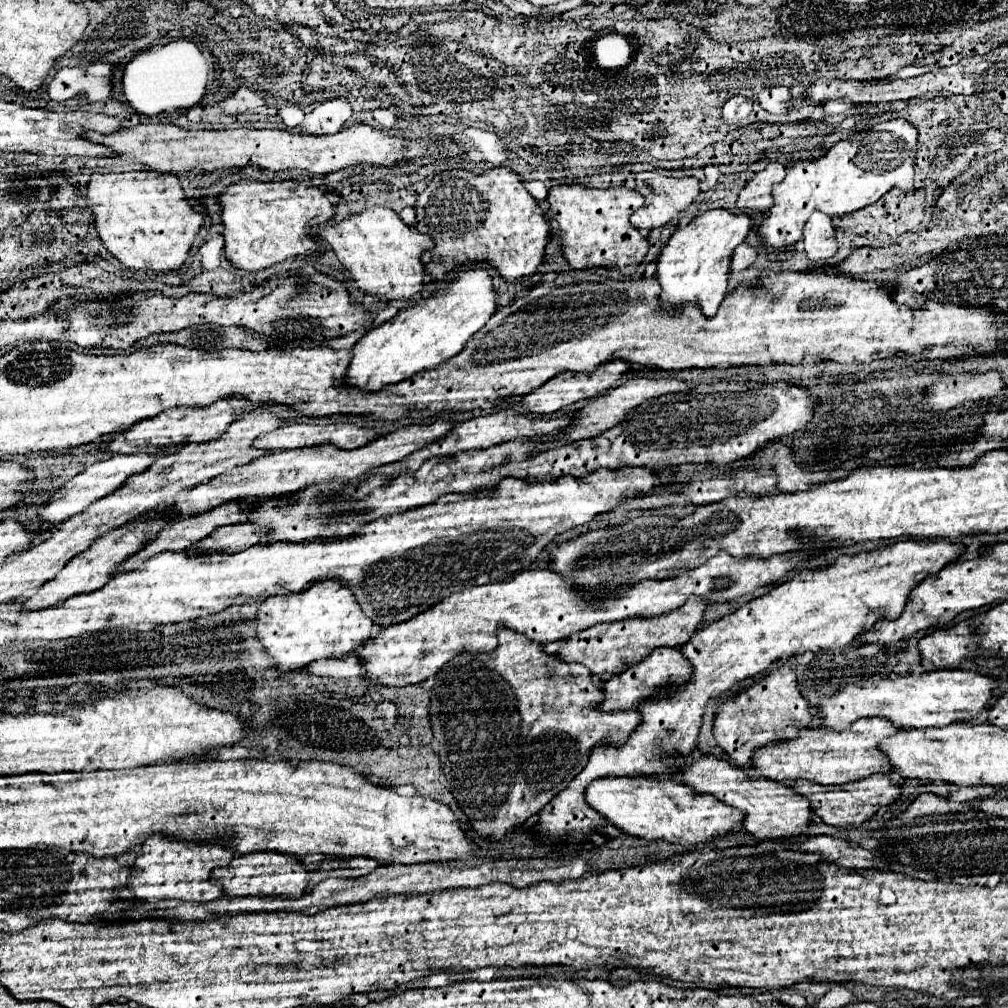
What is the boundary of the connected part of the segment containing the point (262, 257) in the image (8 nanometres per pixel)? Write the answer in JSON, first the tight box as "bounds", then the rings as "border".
{"bounds":[219,182,335,272],"border":[[[239,182],[219,196],[219,204],[225,226],[225,256],[235,268],[249,272],[295,256],[323,252],[321,244],[313,240],[311,228],[335,216],[335,206],[321,188],[299,182]]]}

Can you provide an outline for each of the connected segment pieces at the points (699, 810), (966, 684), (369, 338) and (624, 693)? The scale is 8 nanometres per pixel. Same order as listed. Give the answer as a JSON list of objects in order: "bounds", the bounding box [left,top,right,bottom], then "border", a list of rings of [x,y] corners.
[{"bounds":[585,776,743,844],"border":[[[623,776],[623,778],[601,778],[595,780],[585,794],[591,808],[603,814],[613,826],[629,836],[645,840],[663,838],[671,844],[703,844],[717,836],[735,832],[743,820],[743,810],[723,804],[711,794],[697,794],[675,778],[647,778],[647,776]]]},{"bounds":[817,670,995,730],"border":[[[935,670],[923,674],[909,674],[897,680],[865,680],[845,686],[835,696],[823,698],[817,704],[821,726],[829,730],[843,730],[859,718],[887,718],[897,728],[929,728],[947,726],[979,716],[987,710],[995,680],[973,670]]]},{"bounds":[345,268,497,392],"border":[[[467,268],[457,274],[457,280],[431,298],[417,300],[415,306],[397,312],[385,324],[371,328],[355,346],[349,370],[345,374],[347,386],[365,392],[379,392],[387,384],[397,384],[421,370],[431,370],[453,358],[463,350],[465,342],[485,326],[495,314],[497,302],[491,288],[491,276],[485,268]]]},{"bounds":[597,648,691,712],"border":[[[679,648],[653,650],[651,656],[647,656],[643,662],[637,662],[635,666],[627,668],[625,672],[617,674],[615,678],[611,678],[611,680],[607,680],[603,684],[605,698],[597,708],[603,710],[603,712],[633,710],[639,704],[639,700],[645,700],[645,698],[653,696],[653,692],[657,692],[657,690],[681,686],[681,684],[685,684],[689,680],[689,676],[691,676],[691,664],[687,662],[687,658],[681,654]]]}]

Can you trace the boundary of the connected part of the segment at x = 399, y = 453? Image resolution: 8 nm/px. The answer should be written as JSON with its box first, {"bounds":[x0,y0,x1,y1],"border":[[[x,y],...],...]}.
{"bounds":[171,420,453,516],"border":[[[437,420],[435,424],[429,426],[405,426],[399,428],[393,434],[381,436],[371,440],[369,444],[355,448],[355,450],[341,450],[335,446],[317,446],[317,448],[307,448],[307,450],[285,450],[279,454],[269,454],[259,460],[249,462],[247,466],[237,468],[235,472],[217,476],[215,480],[207,484],[199,484],[189,490],[189,500],[179,502],[171,514],[179,516],[191,516],[191,514],[201,514],[203,510],[213,510],[215,506],[221,506],[223,502],[229,502],[231,496],[239,494],[249,494],[249,492],[259,492],[259,494],[293,494],[299,492],[299,488],[315,484],[315,482],[327,482],[327,480],[355,480],[363,476],[365,472],[403,460],[407,454],[437,442],[439,438],[447,436],[447,432],[453,428],[453,422]]]}

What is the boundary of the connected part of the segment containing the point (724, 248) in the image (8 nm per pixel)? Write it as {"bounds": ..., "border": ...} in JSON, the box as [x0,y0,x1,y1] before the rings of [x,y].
{"bounds":[655,210,751,318],"border":[[[707,210],[693,218],[689,226],[675,230],[657,260],[655,278],[661,286],[661,306],[677,308],[691,304],[699,306],[705,318],[713,318],[727,292],[731,254],[745,240],[749,228],[751,218],[745,214],[731,214],[729,210]]]}

